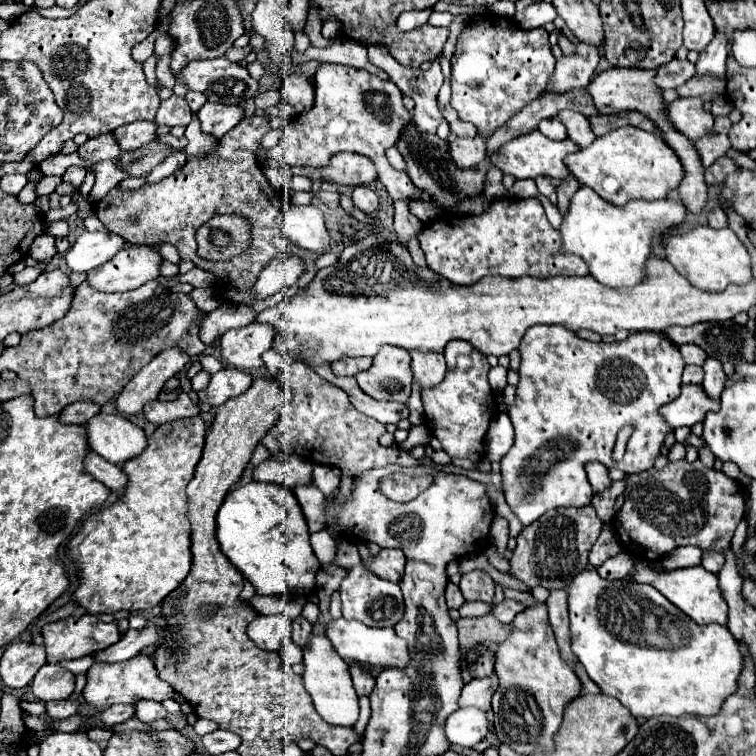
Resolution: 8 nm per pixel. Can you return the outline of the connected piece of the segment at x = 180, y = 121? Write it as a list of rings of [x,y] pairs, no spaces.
[[[171,96],[161,102],[157,110],[157,124],[167,124],[167,126],[187,126],[191,122],[193,112],[189,110],[185,98],[181,96]]]

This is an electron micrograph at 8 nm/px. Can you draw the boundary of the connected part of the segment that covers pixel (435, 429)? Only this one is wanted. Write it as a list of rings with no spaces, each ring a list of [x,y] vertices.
[[[451,340],[443,354],[447,360],[447,376],[439,386],[423,390],[425,418],[431,424],[429,430],[451,458],[467,458],[471,462],[479,462],[485,454],[483,436],[495,414],[495,400],[487,380],[489,362],[483,354],[479,354],[479,350],[463,340]]]

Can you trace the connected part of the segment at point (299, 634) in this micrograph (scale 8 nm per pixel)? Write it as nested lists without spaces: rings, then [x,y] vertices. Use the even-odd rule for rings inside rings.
[[[297,616],[293,620],[293,634],[291,634],[293,642],[303,650],[305,644],[307,644],[307,640],[309,640],[309,636],[311,636],[311,624],[303,616]]]

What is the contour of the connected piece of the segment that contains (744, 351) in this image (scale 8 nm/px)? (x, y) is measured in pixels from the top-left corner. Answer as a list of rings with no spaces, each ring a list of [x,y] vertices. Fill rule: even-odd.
[[[733,320],[699,322],[687,328],[671,326],[665,330],[665,336],[677,346],[697,344],[721,362],[755,362],[755,334]]]

